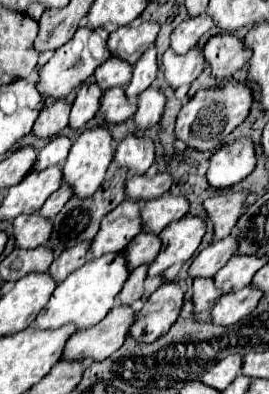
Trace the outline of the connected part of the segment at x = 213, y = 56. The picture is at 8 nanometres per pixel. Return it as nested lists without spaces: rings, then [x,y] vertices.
[[[218,33],[204,45],[204,55],[216,79],[228,79],[234,71],[250,61],[250,51],[234,33]]]

